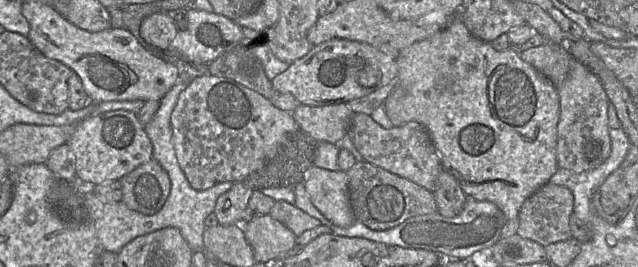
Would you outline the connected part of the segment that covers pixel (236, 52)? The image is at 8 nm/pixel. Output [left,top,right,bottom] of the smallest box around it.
[207,43,277,101]

